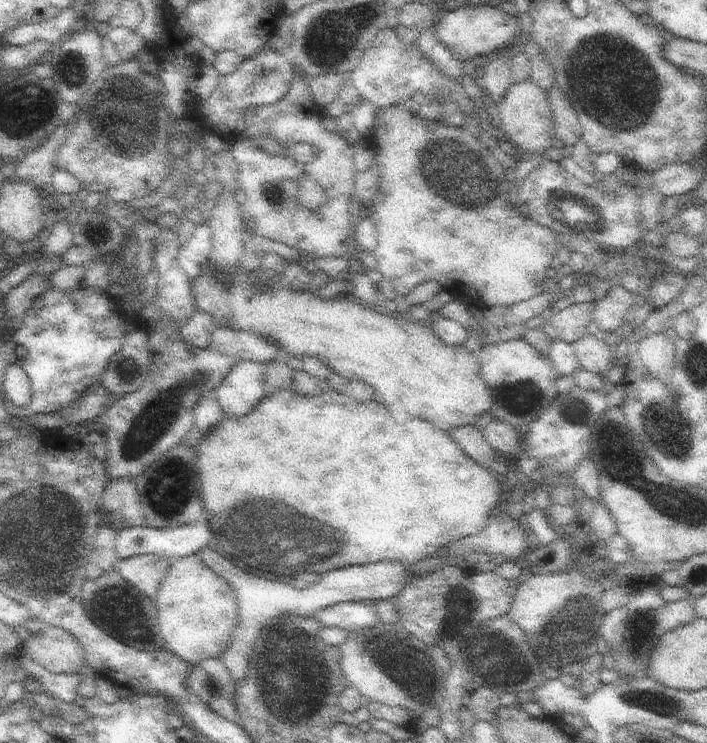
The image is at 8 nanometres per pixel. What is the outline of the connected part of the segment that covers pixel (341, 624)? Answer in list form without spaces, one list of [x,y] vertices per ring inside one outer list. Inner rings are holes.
[[[345,602],[313,614],[321,628],[341,628],[347,634],[355,630],[369,630],[381,624],[375,618],[375,606],[365,606],[361,602]]]

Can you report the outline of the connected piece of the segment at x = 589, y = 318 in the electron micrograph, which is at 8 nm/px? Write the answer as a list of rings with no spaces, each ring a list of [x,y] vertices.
[[[595,302],[571,304],[565,310],[547,314],[547,322],[553,332],[553,338],[559,338],[559,340],[573,344],[581,336],[587,334],[585,328],[589,322],[593,322],[593,314],[595,314]]]

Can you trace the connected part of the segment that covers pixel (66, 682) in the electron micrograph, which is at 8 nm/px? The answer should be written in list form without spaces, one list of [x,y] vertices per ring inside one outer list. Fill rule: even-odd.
[[[21,656],[21,662],[29,678],[35,678],[41,684],[43,692],[47,692],[57,702],[73,704],[75,698],[81,698],[81,684],[83,684],[81,672],[79,674],[51,674],[49,670],[35,664],[31,658]]]

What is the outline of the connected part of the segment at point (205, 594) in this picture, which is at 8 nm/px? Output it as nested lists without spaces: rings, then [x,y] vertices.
[[[197,554],[171,560],[171,570],[159,586],[155,606],[165,648],[171,654],[177,654],[189,666],[199,666],[207,658],[221,660],[231,644],[233,630],[239,624],[237,592]]]

